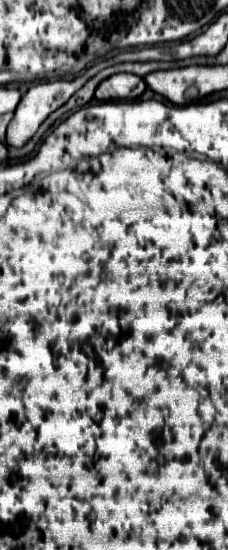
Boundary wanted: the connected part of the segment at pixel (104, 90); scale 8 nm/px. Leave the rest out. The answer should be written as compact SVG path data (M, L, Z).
M118 73L104 79L96 89L98 101L116 101L116 99L136 99L144 93L146 83L142 77L132 73Z

